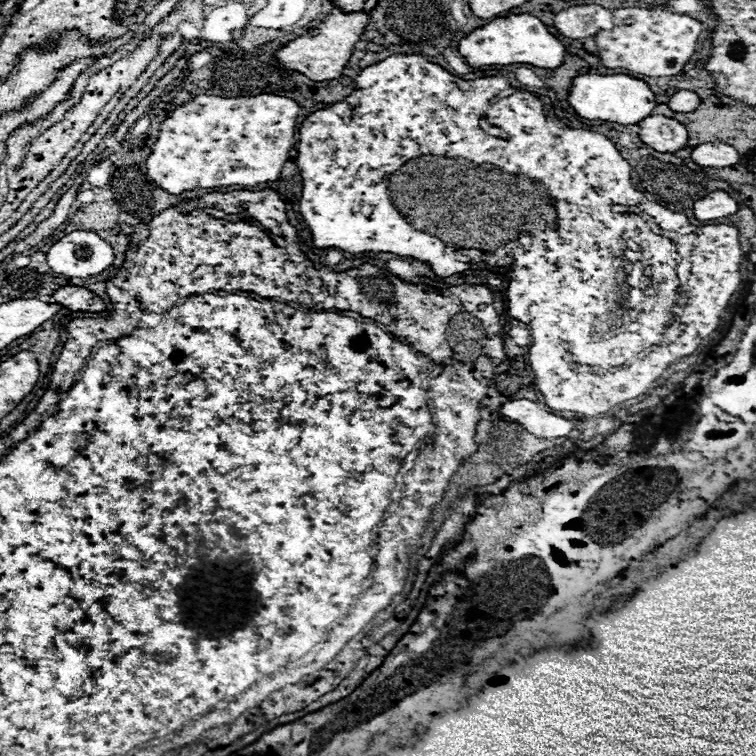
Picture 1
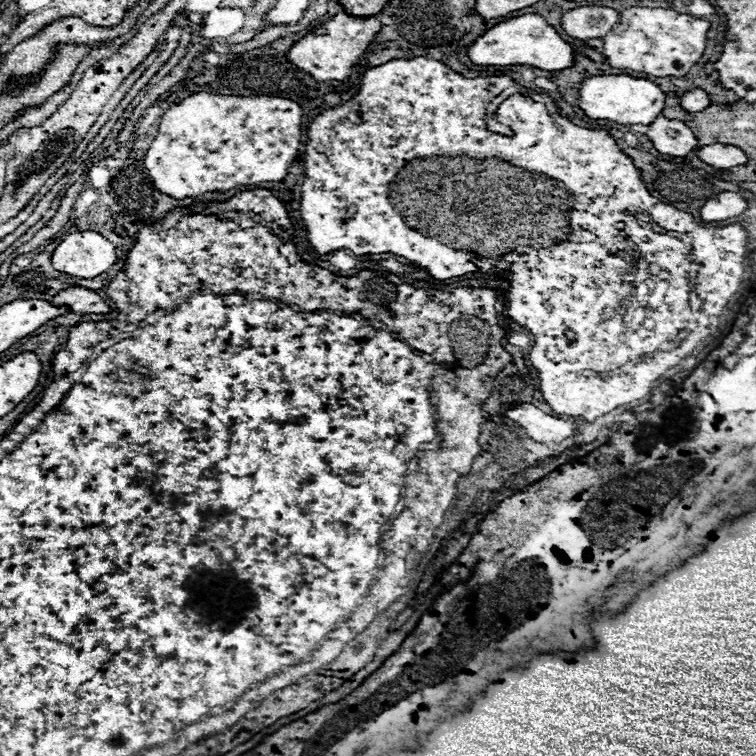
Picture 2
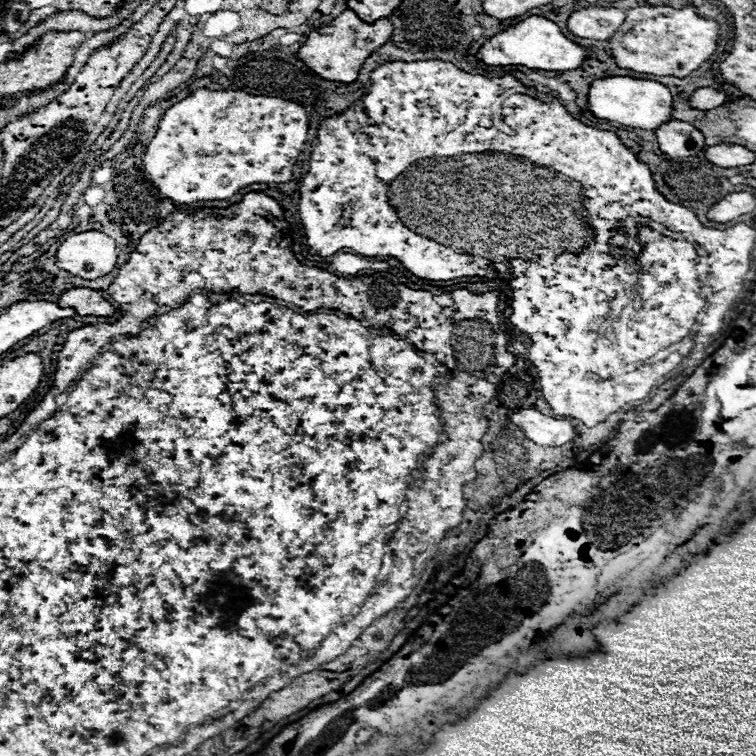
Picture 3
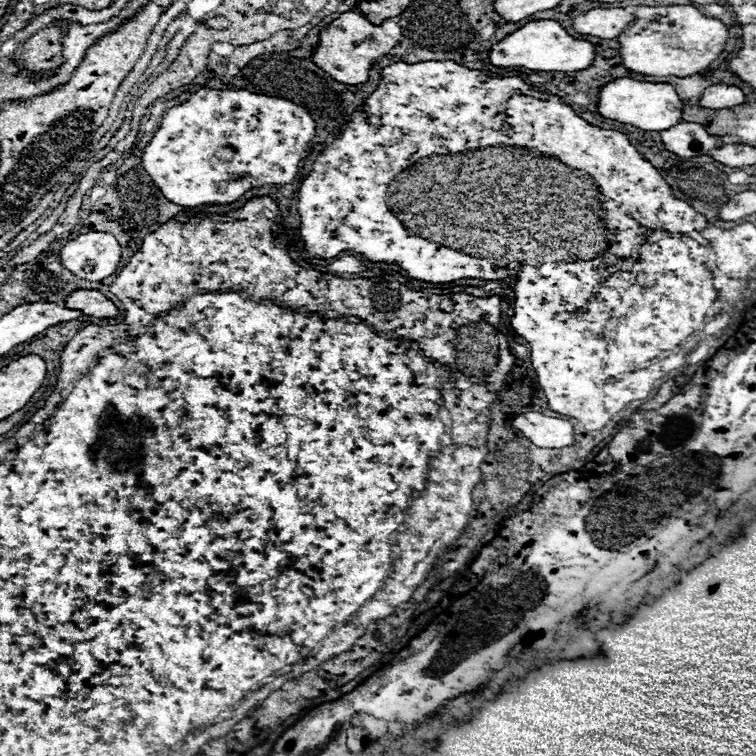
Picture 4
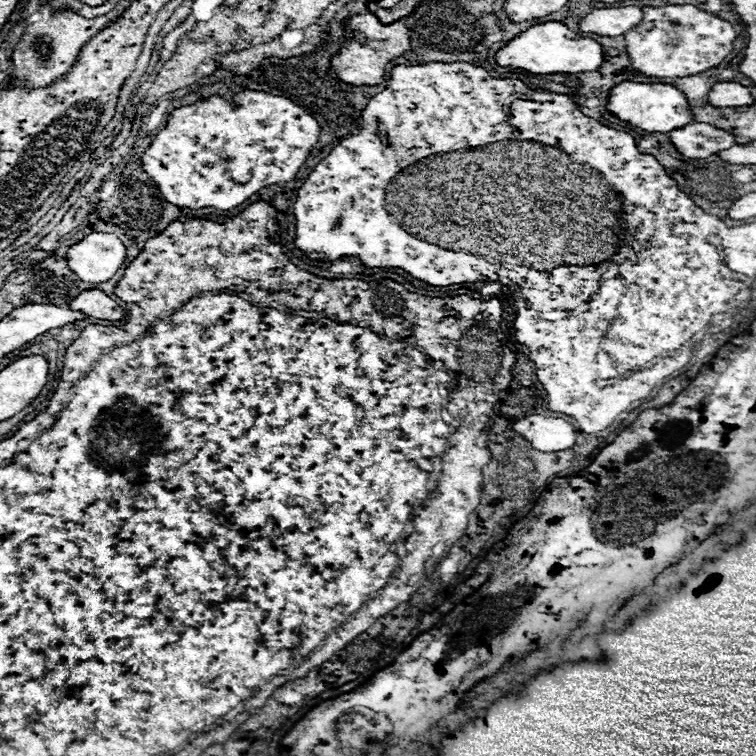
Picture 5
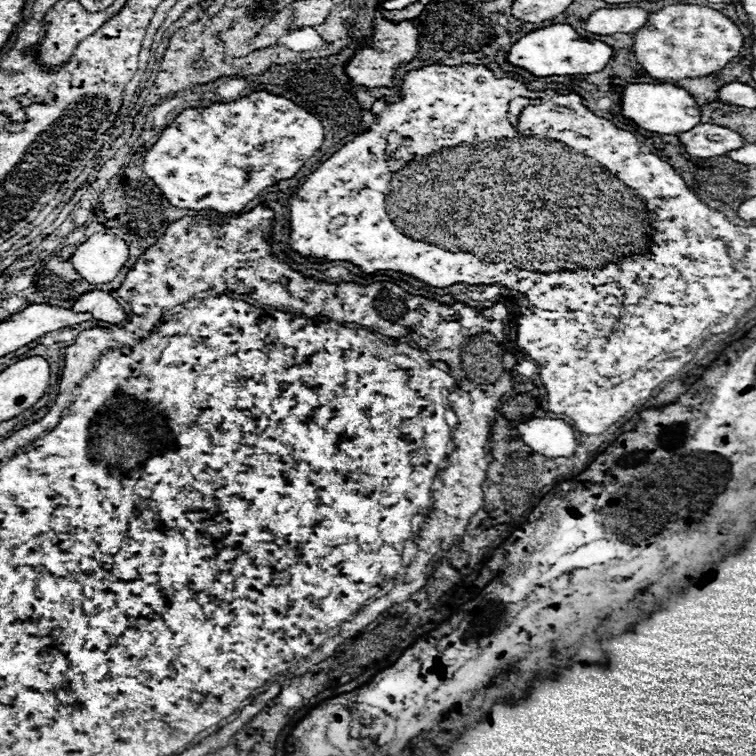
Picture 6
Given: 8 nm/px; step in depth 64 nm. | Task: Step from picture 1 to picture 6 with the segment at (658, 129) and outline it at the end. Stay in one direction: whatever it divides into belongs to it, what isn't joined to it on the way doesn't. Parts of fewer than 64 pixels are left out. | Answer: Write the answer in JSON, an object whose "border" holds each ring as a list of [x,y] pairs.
{"border":[[[696,124],[696,128],[680,132],[676,136],[690,158],[724,156],[724,152],[744,146],[744,140],[738,132],[730,128],[720,128],[716,124]]]}

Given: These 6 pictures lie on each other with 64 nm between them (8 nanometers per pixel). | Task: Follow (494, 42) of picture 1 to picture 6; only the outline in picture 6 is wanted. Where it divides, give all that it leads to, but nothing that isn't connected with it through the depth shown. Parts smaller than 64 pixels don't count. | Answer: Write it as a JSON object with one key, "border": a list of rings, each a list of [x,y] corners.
{"border":[[[552,24],[528,32],[506,52],[506,62],[520,66],[534,76],[574,76],[600,72],[612,58],[612,48],[600,40],[582,38],[568,24]]]}

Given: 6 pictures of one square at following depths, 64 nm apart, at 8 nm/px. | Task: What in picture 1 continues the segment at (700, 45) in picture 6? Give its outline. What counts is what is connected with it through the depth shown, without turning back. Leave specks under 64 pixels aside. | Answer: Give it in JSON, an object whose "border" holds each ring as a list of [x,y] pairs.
{"border":[[[618,8],[612,10],[614,28],[596,32],[594,42],[598,48],[598,58],[606,68],[626,68],[636,74],[650,78],[680,74],[684,64],[694,54],[698,34],[702,24],[684,14],[672,14],[666,10],[646,10],[646,8]]]}

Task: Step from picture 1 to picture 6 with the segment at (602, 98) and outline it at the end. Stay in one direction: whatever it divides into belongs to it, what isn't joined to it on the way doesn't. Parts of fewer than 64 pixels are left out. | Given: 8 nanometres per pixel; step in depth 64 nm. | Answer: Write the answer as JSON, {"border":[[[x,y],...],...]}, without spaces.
{"border":[[[626,84],[622,88],[622,116],[636,122],[640,128],[658,134],[678,134],[694,128],[700,122],[700,110],[694,98],[674,84]]]}

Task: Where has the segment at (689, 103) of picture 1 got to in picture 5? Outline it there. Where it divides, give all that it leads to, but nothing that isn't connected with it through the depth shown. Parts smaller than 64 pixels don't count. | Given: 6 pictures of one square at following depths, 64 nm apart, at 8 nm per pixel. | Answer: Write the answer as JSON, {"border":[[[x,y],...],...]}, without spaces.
{"border":[[[718,82],[708,92],[708,104],[752,104],[754,98],[750,96],[748,88],[738,82]]]}

